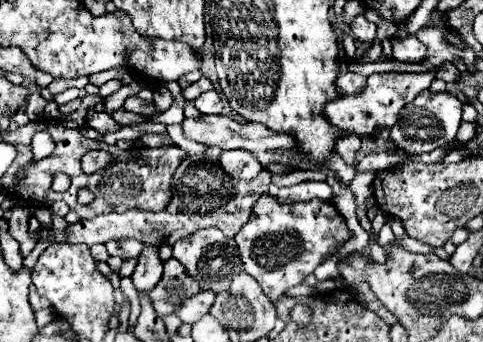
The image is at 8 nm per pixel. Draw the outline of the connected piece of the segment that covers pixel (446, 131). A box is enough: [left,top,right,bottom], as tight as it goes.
[390,91,462,153]

